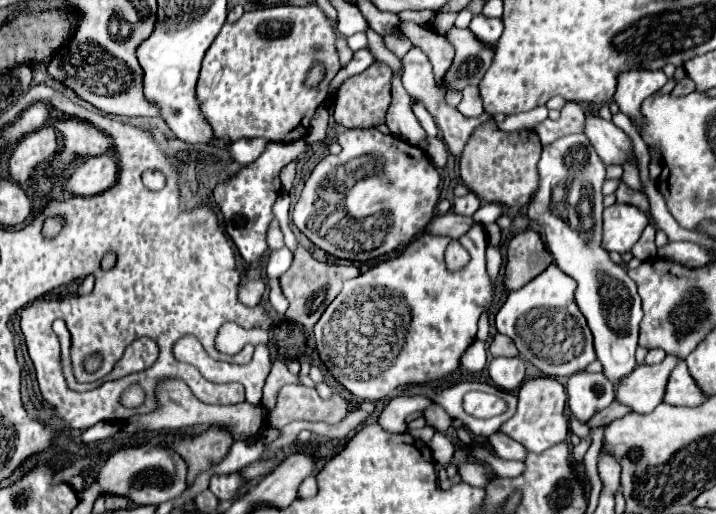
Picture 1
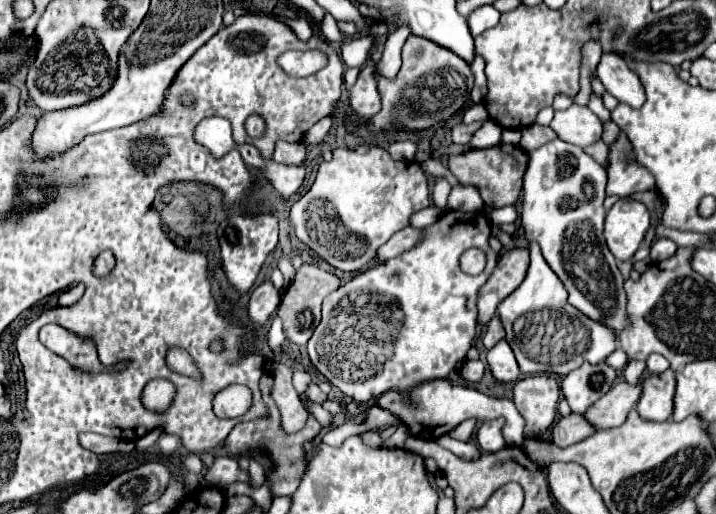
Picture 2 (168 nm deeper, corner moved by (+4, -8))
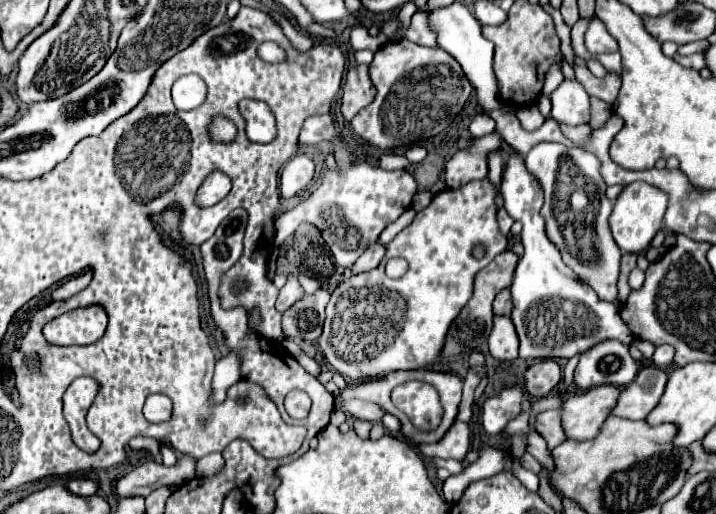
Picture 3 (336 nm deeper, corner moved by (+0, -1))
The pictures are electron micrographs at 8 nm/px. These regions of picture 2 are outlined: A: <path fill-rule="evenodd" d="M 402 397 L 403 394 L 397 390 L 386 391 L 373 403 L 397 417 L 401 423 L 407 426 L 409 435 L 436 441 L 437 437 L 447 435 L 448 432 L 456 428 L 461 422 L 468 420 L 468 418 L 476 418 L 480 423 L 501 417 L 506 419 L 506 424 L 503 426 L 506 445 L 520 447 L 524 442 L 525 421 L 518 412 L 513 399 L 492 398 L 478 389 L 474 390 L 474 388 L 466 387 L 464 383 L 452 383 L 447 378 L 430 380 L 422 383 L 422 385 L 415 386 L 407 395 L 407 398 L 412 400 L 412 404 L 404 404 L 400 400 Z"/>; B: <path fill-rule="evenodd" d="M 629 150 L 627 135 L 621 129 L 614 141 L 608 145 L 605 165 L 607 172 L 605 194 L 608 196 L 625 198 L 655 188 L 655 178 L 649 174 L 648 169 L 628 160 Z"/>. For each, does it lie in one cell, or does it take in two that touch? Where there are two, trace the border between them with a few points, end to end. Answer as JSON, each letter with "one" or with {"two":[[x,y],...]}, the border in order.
{"A":"one","B":"one"}

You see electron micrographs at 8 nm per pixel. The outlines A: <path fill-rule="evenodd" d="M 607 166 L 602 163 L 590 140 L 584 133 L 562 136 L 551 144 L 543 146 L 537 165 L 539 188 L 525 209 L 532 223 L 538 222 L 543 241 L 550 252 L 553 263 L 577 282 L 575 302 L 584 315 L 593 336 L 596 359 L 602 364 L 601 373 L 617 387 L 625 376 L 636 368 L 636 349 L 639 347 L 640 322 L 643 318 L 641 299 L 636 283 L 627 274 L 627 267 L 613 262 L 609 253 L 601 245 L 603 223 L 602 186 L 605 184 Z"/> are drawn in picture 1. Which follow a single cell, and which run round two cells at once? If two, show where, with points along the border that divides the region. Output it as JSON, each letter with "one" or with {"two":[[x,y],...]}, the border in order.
{"A":"one"}

